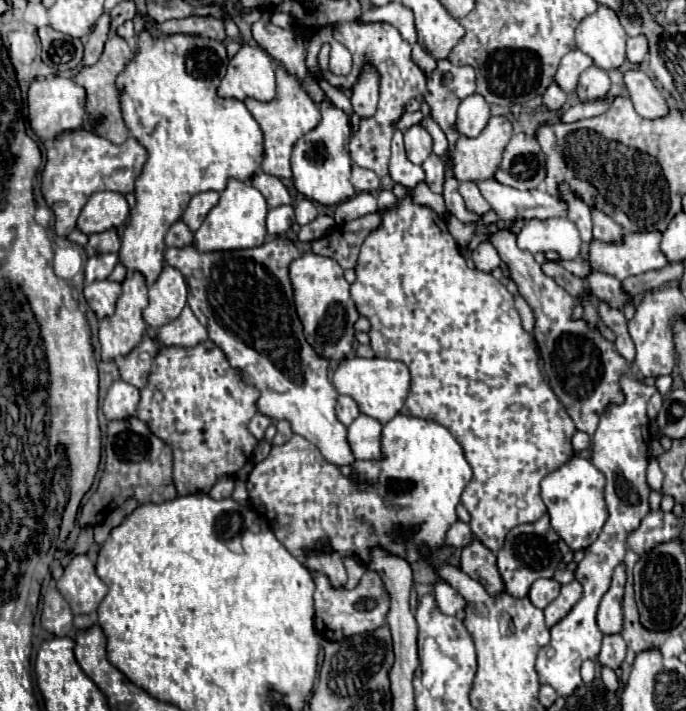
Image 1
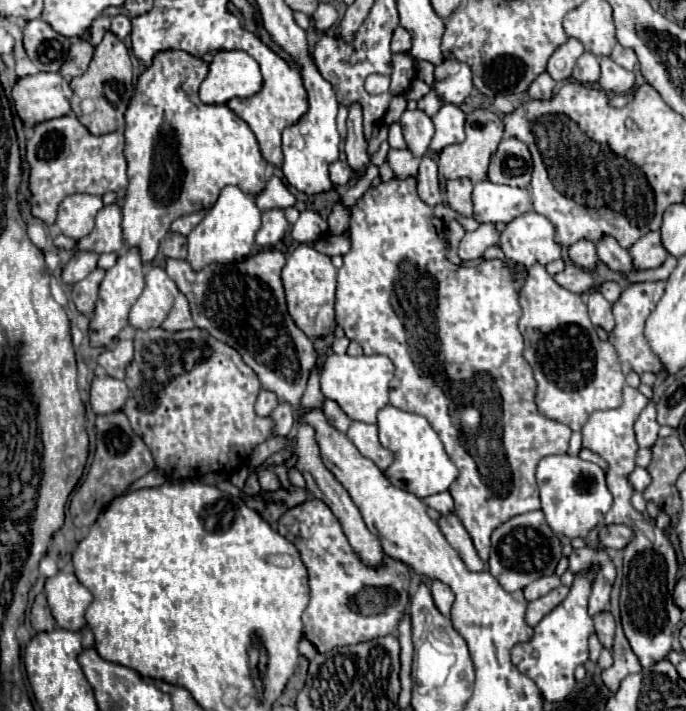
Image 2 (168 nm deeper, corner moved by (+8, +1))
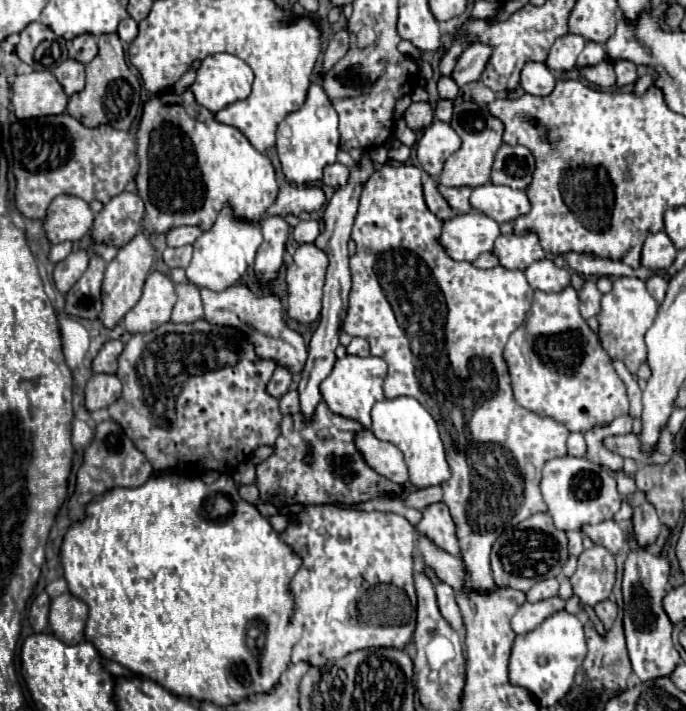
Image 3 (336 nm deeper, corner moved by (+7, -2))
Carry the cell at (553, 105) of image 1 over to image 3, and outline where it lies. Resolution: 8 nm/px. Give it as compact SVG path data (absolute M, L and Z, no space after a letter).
M528 63L522 69L520 85L530 95L546 97L546 95L550 95L554 91L556 77L554 77L554 73L544 63Z

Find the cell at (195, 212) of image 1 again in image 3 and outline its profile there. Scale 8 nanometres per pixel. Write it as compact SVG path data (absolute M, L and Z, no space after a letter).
M176 227L176 229L168 231L166 243L168 243L168 247L182 247L182 245L194 243L200 233L202 233L202 229L198 229L198 227Z

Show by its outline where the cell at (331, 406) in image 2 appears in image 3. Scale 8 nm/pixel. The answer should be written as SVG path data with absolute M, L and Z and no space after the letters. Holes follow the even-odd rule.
M322 401L316 407L316 417L310 425L302 423L300 415L286 415L280 423L280 437L274 445L274 455L256 467L262 501L270 503L358 503L380 497L384 491L400 493L402 485L380 477L372 471L358 449L354 447L354 435L364 427L352 419L336 415ZM308 445L312 445L312 463L302 463Z

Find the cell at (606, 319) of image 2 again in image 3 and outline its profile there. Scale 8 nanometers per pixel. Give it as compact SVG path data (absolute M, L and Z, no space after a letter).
M586 281L584 289L580 291L580 313L584 319L596 317L600 313L600 299L602 299L602 293L598 291L598 287Z

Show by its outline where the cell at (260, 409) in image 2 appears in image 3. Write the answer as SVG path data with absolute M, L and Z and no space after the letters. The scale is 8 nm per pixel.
M276 369L274 375L272 375L272 379L270 379L270 383L268 383L268 387L266 387L266 391L272 397L280 399L288 391L290 383L292 383L292 375L290 373L284 373L284 369Z

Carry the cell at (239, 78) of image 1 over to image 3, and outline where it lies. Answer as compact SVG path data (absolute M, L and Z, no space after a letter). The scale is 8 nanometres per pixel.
M216 53L216 55L206 57L200 63L196 81L192 83L190 89L192 89L198 105L210 109L212 113L218 113L224 105L246 99L250 95L250 91L252 91L252 81L254 81L254 73L252 73L248 63L244 63L240 57L230 55L230 53Z

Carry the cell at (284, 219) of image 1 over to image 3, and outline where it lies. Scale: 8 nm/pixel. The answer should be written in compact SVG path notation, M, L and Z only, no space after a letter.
M266 217L260 225L264 233L264 243L258 249L256 263L254 263L254 275L256 283L266 283L268 279L274 279L284 257L284 245L290 235L290 227L284 221L284 217Z

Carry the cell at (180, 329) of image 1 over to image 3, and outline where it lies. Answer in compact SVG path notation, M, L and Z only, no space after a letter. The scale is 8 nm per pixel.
M192 283L176 285L176 293L178 293L178 303L174 305L172 311L172 323L194 323L204 317L204 309L196 285Z

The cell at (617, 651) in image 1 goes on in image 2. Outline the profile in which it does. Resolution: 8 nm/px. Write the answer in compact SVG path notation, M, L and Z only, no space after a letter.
M603 610L603 614L595 614L593 622L595 622L595 632L597 632L601 644L605 648L611 648L613 646L613 636L615 636L615 622L613 622L611 612Z

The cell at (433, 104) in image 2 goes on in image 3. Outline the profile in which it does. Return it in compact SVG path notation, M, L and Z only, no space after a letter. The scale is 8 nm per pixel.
M438 99L434 107L434 117L440 121L448 121L452 117L452 107L454 107L452 99Z

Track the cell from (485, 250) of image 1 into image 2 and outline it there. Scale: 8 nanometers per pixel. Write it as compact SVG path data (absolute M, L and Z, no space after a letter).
M479 224L477 230L465 232L459 244L459 256L461 260L479 260L483 252L489 246L495 246L497 242L499 242L499 232L495 224Z

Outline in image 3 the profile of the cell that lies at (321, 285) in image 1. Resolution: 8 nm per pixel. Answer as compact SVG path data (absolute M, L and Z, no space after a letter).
M300 245L294 253L294 261L286 271L286 311L292 319L296 319L300 325L310 325L320 317L322 307L322 289L324 289L324 277L326 277L328 257L322 249L312 245Z

